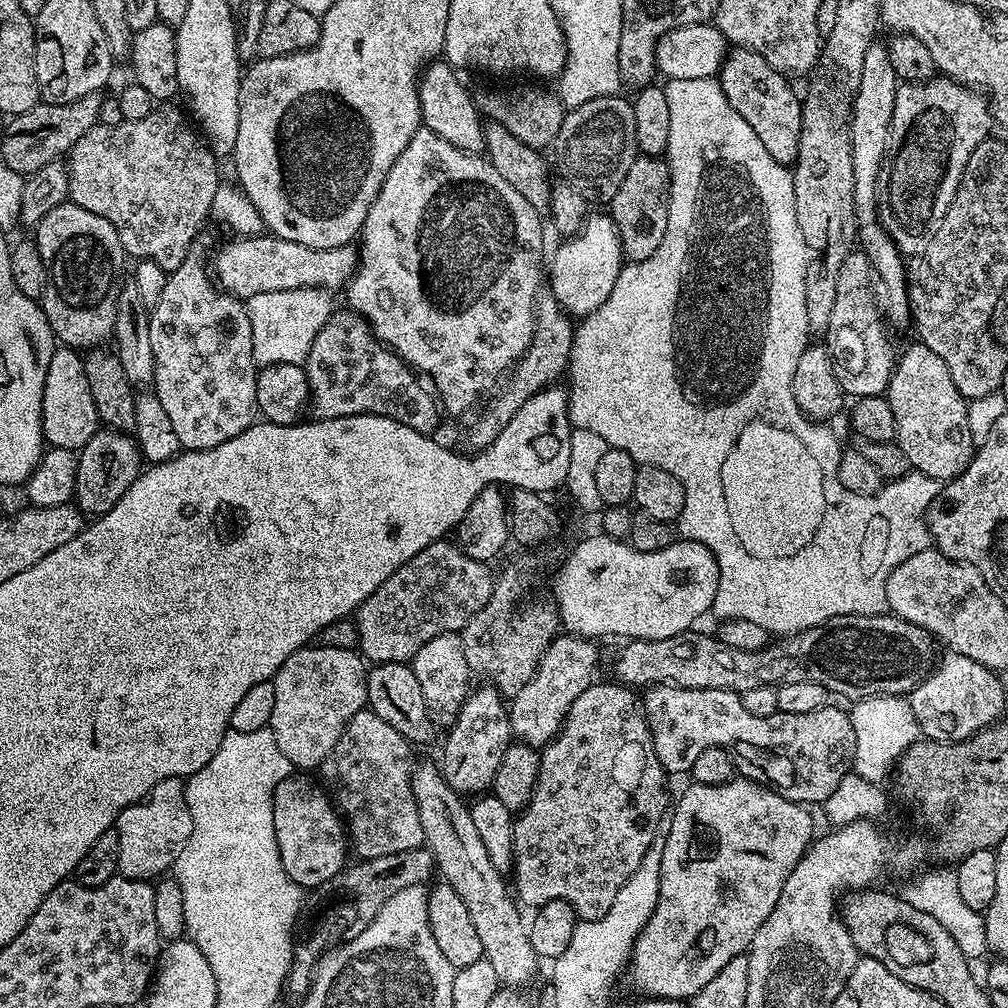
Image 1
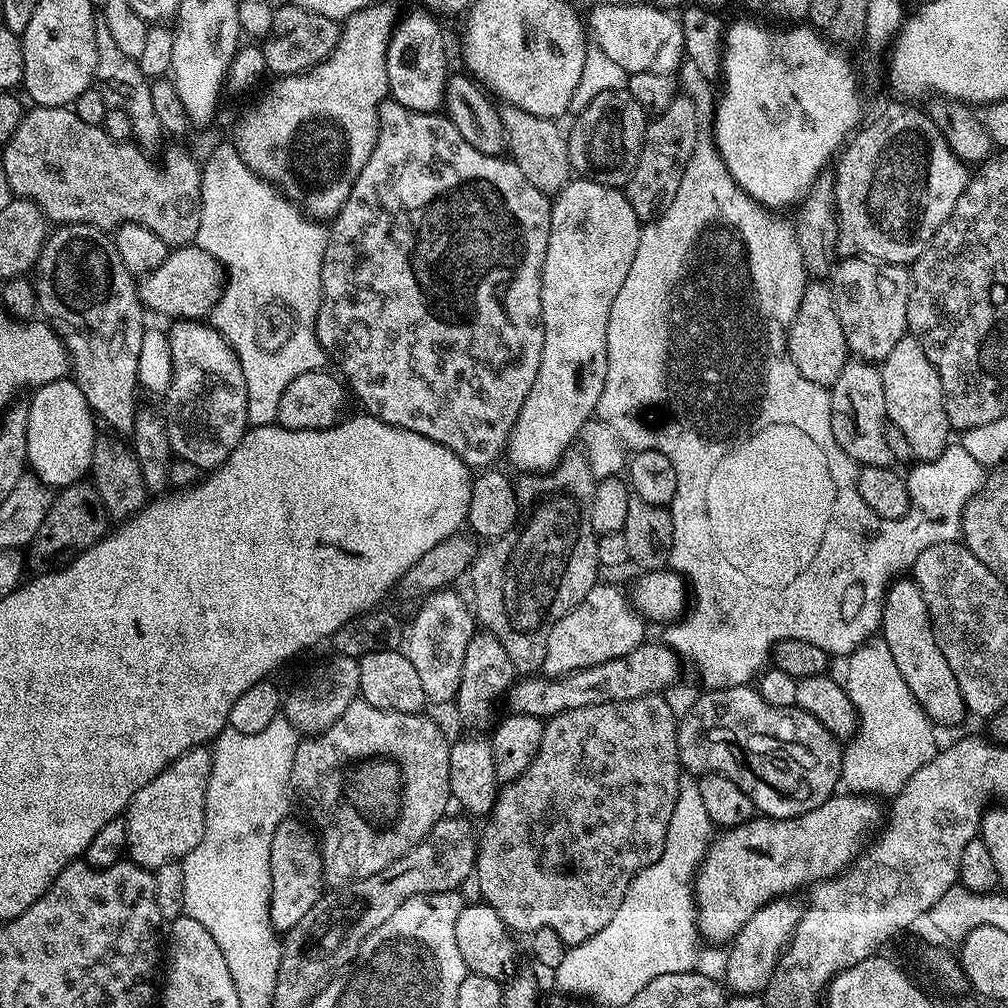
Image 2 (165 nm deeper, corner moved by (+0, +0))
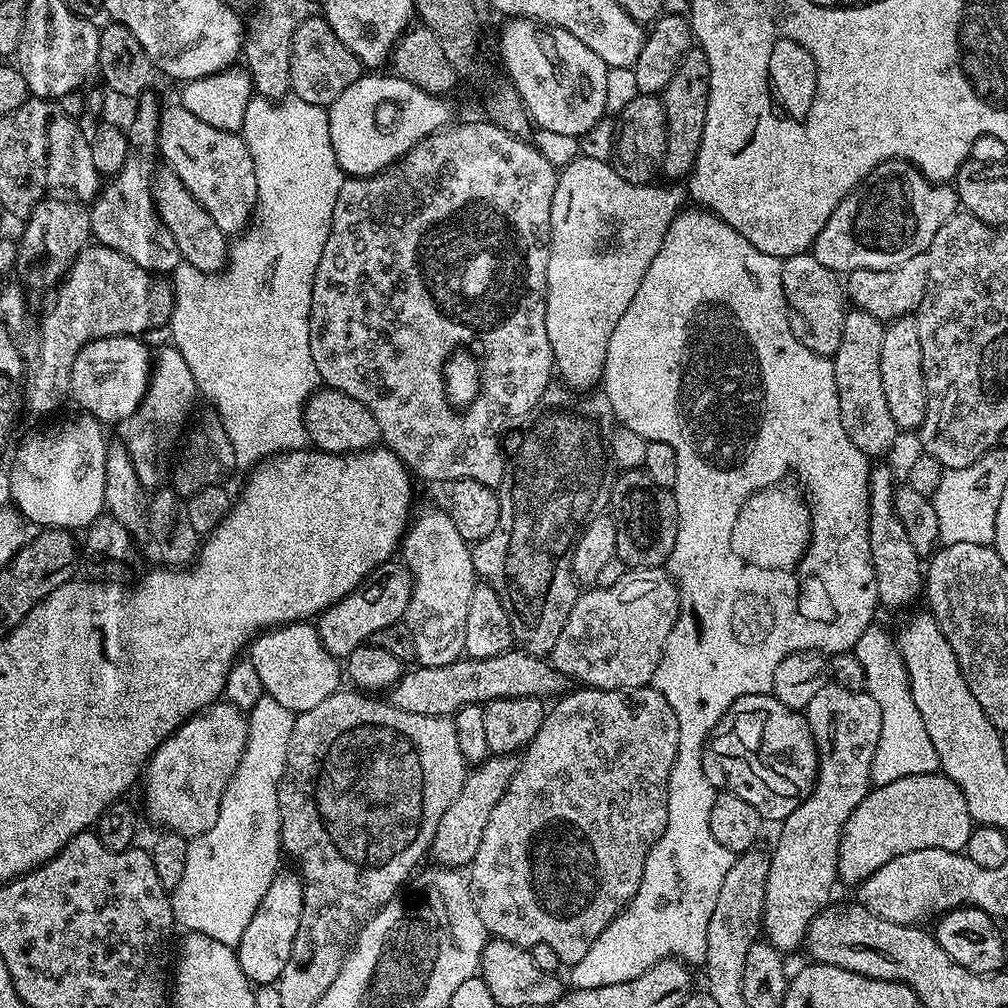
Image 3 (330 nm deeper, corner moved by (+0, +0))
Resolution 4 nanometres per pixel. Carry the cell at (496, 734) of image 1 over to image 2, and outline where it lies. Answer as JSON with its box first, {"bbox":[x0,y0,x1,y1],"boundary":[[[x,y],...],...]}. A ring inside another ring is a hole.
{"bbox":[454,632,517,730],"boundary":[[[473,632],[466,645],[466,654],[462,657],[462,678],[454,701],[454,709],[460,715],[461,722],[468,727],[465,729],[484,730],[480,728],[487,729],[493,723],[492,711],[496,708],[496,696],[503,697],[517,676],[514,662],[510,662],[510,654],[506,654],[502,642],[498,642],[498,638],[489,632]]]}

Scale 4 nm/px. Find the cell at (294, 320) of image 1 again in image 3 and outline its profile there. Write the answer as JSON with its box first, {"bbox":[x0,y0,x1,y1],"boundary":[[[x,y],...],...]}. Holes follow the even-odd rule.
{"bbox":[171,94,346,470],"boundary":[[[255,94],[249,99],[246,107],[245,121],[240,132],[246,146],[250,150],[250,158],[254,158],[254,178],[258,182],[256,210],[243,232],[231,241],[228,249],[226,267],[215,272],[203,272],[198,266],[180,263],[175,272],[171,273],[172,286],[172,328],[171,347],[176,348],[186,358],[186,366],[190,366],[190,374],[194,374],[197,393],[213,404],[215,415],[220,417],[222,426],[230,438],[230,446],[234,446],[234,458],[237,469],[251,470],[270,456],[278,456],[282,452],[298,452],[309,447],[308,431],[304,425],[304,407],[313,392],[321,387],[322,381],[318,374],[318,366],[314,366],[314,354],[310,354],[310,306],[314,290],[314,274],[318,270],[318,262],[322,262],[322,250],[326,250],[326,238],[330,238],[330,226],[334,214],[334,202],[338,202],[338,190],[346,179],[334,158],[334,146],[330,142],[330,122],[328,109],[323,104],[302,102],[302,98],[291,94],[282,100],[274,101],[265,96]]]}

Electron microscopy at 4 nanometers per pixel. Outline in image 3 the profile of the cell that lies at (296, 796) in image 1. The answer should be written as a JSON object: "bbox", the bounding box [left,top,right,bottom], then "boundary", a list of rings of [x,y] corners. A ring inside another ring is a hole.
{"bbox":[235,871,304,986],"boundary":[[[277,871],[270,882],[254,918],[246,925],[240,943],[235,945],[236,957],[242,966],[242,974],[256,986],[272,986],[279,981],[286,962],[290,962],[290,950],[294,946],[294,934],[298,934],[298,922],[302,922],[302,894],[304,883],[295,871]]]}

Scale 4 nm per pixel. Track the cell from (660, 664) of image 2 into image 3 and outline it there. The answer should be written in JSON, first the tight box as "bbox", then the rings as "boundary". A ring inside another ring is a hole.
{"bbox":[390,650,569,718],"boundary":[[[509,650],[485,660],[461,658],[450,662],[450,666],[416,666],[413,672],[405,671],[391,688],[390,702],[410,714],[452,718],[458,710],[471,704],[483,706],[502,698],[556,698],[569,688],[568,677],[552,667],[547,659],[523,650]]]}

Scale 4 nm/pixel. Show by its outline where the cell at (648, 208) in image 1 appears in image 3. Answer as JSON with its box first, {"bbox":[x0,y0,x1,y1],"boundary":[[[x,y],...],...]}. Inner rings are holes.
{"bbox":[662,46,710,182],"boundary":[[[694,46],[678,62],[678,70],[674,70],[674,78],[666,86],[662,94],[664,113],[666,114],[666,152],[662,165],[663,175],[668,175],[672,182],[680,182],[691,173],[693,165],[696,164],[696,155],[702,142],[702,130],[706,126],[706,106],[710,94],[710,62],[706,58],[703,48]]]}

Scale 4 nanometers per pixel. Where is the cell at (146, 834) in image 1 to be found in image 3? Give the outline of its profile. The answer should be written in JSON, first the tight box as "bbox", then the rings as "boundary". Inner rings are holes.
{"bbox":[144,702,248,838],"boundary":[[[227,702],[211,704],[204,711],[192,716],[173,736],[168,736],[158,746],[158,750],[146,765],[144,784],[144,812],[160,827],[169,833],[185,838],[195,838],[206,834],[214,822],[218,822],[218,810],[222,794],[242,762],[248,737],[248,718],[243,711]]]}

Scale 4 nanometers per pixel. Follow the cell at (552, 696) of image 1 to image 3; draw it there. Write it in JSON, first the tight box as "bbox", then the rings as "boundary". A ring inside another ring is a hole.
{"bbox":[550,567,680,690],"boundary":[[[663,567],[625,571],[624,576],[614,582],[614,586],[592,586],[577,595],[574,610],[570,610],[566,626],[562,626],[562,634],[558,634],[558,642],[554,642],[552,647],[550,663],[569,681],[580,686],[614,690],[651,685],[654,670],[658,670],[658,662],[666,646],[666,638],[670,638],[670,630],[674,630],[674,622],[679,613],[680,591],[676,588],[675,580]]]}

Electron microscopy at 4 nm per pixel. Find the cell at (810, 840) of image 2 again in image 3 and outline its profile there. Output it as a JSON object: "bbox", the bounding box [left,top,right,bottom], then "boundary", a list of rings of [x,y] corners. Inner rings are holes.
{"bbox":[837,771,974,886],"boundary":[[[939,771],[914,774],[910,778],[898,778],[898,782],[886,782],[886,786],[875,786],[868,791],[866,798],[862,798],[862,802],[858,802],[854,814],[846,818],[838,846],[837,877],[843,883],[845,880],[856,886],[867,876],[874,874],[878,866],[886,866],[890,858],[898,858],[914,850],[937,848],[947,852],[963,852],[966,842],[970,842],[973,827],[974,821],[962,790],[958,790],[956,783]]]}

